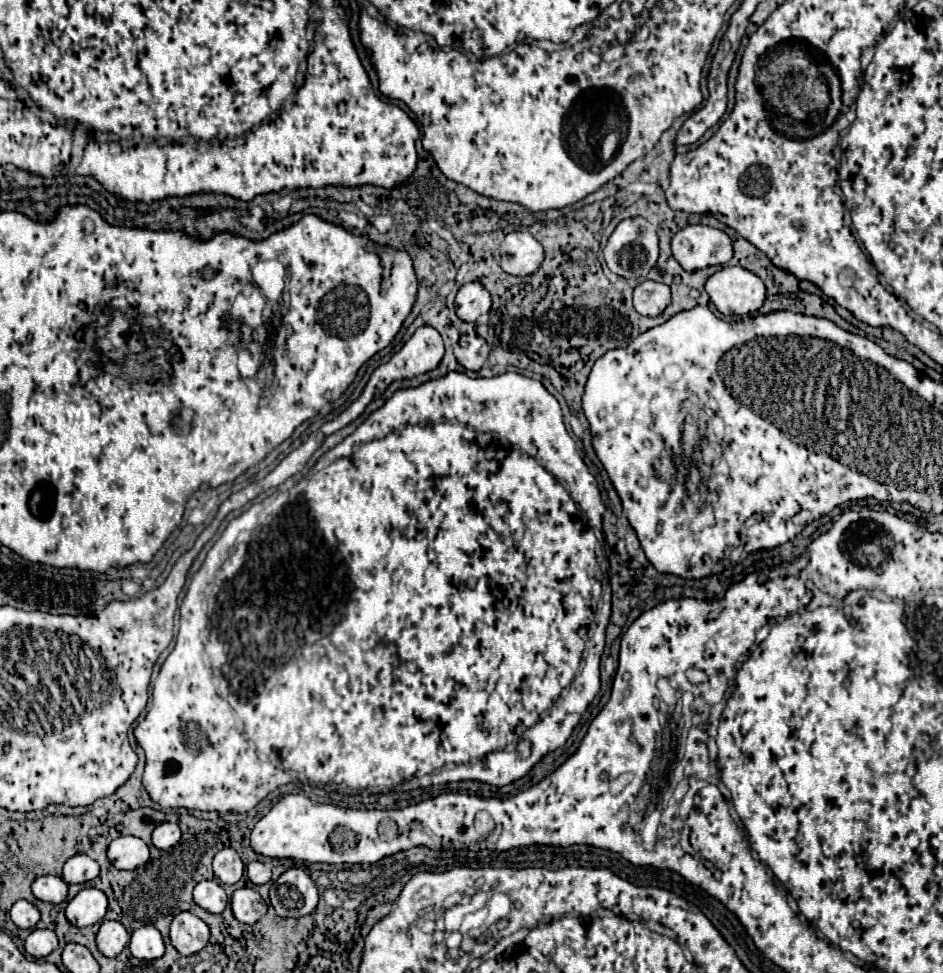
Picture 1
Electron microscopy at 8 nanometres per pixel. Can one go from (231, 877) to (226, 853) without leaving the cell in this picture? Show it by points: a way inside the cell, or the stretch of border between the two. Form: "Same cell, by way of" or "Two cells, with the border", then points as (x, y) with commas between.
Same cell, by way of (228, 865)

